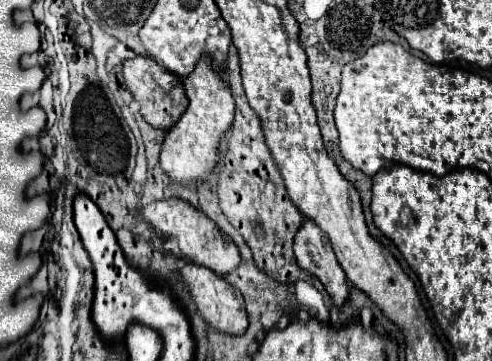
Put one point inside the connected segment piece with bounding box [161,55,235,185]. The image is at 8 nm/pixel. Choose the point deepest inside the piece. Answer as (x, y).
(189, 153)

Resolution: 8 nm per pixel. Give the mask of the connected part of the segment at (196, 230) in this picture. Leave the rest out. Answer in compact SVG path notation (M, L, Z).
M179 197L157 201L157 203L143 207L141 217L147 223L151 223L153 227L167 231L171 237L175 237L179 241L179 249L183 251L183 255L191 257L197 265L203 265L203 267L215 271L217 275L225 275L227 271L233 271L241 263L235 243L223 231L219 231L219 227L203 211L195 209L193 205L189 205L187 201L183 201Z

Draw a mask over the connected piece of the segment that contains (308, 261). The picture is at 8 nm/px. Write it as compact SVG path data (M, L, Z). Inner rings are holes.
M305 219L303 227L295 235L295 257L301 269L309 271L323 283L333 305L343 307L349 299L345 271L335 259L327 235L311 219Z

